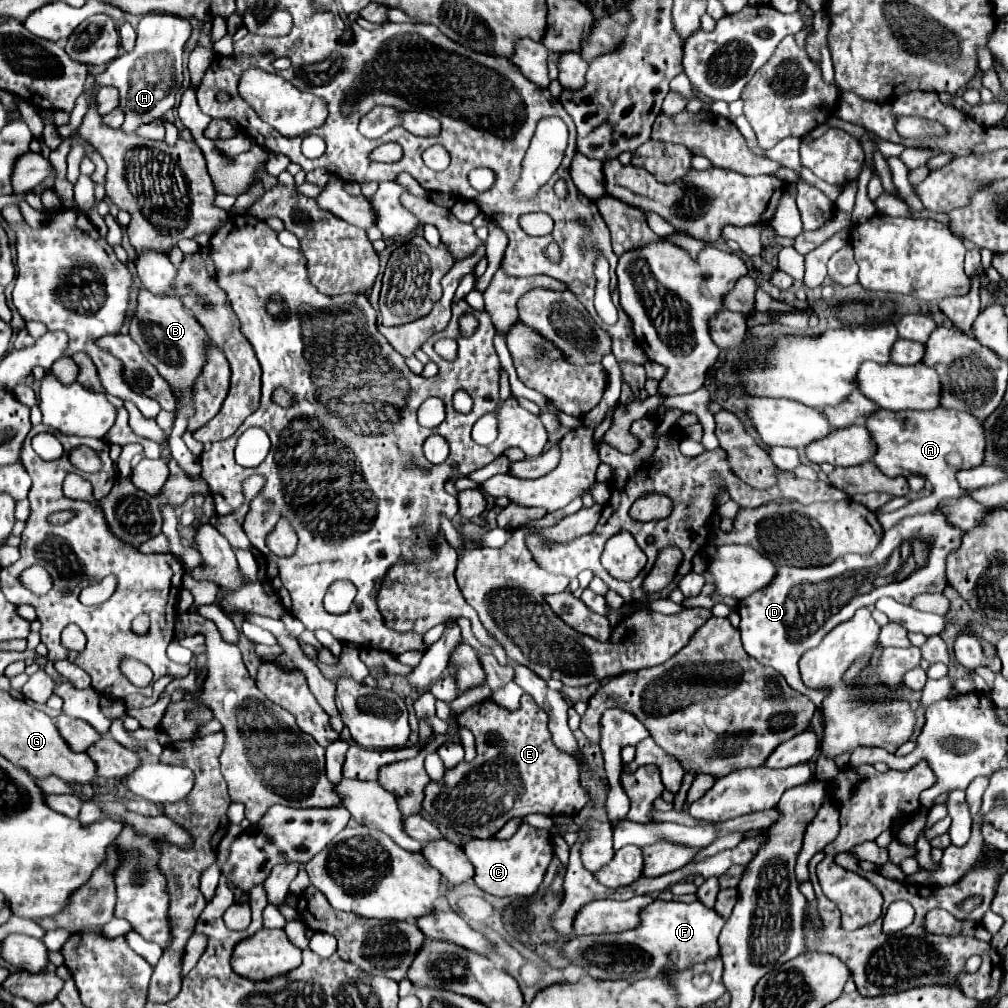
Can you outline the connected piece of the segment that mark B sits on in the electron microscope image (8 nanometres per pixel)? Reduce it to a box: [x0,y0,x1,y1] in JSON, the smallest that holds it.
[130,290,214,480]

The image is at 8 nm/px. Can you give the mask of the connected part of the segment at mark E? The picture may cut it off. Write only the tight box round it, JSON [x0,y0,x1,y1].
[422,694,586,838]

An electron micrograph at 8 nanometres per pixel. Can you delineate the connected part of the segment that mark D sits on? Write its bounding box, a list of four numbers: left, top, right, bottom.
[738,514,964,706]

